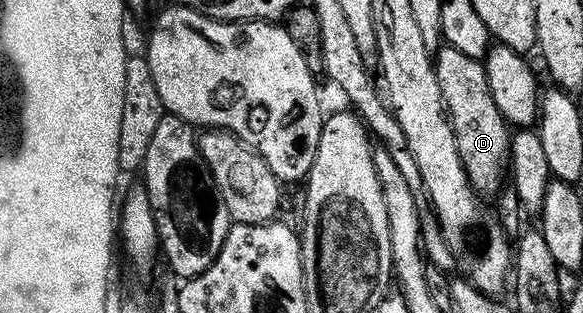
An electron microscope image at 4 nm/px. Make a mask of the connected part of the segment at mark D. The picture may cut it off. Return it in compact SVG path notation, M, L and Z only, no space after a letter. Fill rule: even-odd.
M441 45L435 52L433 72L437 74L441 101L453 127L455 145L461 158L461 167L467 173L474 192L482 196L496 196L501 191L510 170L510 128L499 113L485 84L485 64L482 60L467 57L459 49ZM482 191L482 192L481 192Z

